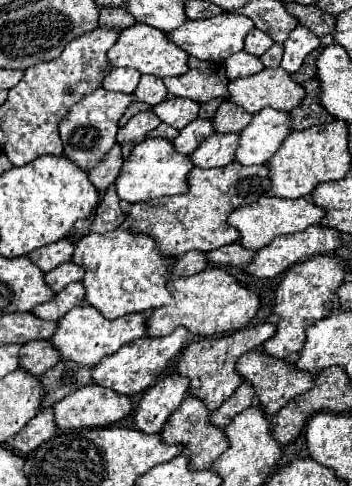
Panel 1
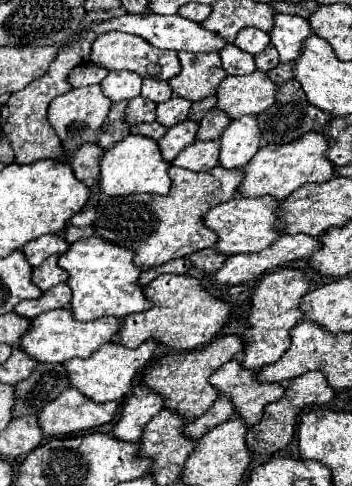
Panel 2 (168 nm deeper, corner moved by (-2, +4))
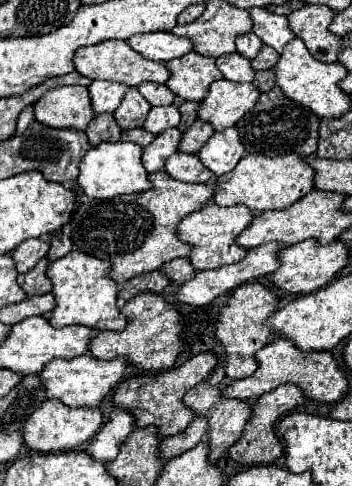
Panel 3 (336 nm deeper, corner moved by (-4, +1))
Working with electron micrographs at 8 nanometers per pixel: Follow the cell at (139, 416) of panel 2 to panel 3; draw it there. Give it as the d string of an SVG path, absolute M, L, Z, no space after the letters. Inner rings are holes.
M119 408L109 416L109 420L95 434L95 440L87 446L87 452L95 460L111 462L113 456L117 456L121 444L127 440L127 436L133 430L135 430L135 416L127 414L125 408Z

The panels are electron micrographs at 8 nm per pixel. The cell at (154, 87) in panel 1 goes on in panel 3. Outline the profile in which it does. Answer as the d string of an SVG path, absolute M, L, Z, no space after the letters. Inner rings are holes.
M143 82L137 90L145 96L145 100L147 100L151 106L167 106L167 104L173 104L173 100L175 100L175 94L173 94L165 84Z

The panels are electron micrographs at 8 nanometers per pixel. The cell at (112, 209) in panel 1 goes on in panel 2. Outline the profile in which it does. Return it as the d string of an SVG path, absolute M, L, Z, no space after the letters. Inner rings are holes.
M67 227L65 241L71 245L71 243L75 243L79 239L85 239L85 237L91 237L91 235L93 235L91 227Z

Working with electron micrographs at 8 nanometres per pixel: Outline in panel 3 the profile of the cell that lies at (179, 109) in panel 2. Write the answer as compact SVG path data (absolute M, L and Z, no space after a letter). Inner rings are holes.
M157 106L157 108L151 108L143 128L153 132L153 134L161 134L165 132L167 128L175 128L181 120L181 112L177 106Z

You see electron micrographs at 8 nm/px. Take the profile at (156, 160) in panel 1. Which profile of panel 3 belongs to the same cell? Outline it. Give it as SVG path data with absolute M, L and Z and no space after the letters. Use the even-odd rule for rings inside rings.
M103 142L95 148L91 148L81 164L79 164L79 186L89 198L97 200L109 200L123 194L133 192L145 192L149 190L149 174L145 172L145 166L141 164L143 148L135 142Z

